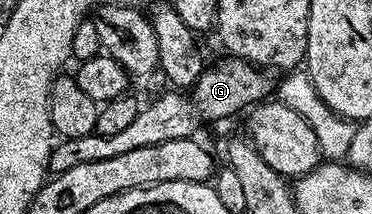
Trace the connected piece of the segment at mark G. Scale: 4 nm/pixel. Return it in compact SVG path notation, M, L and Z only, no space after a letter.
M225 55L216 64L203 67L200 78L190 91L167 90L150 105L139 107L136 119L123 132L108 136L62 138L50 153L50 172L57 174L81 166L84 162L100 162L104 158L116 158L116 154L128 154L128 150L140 150L140 146L156 146L160 142L172 142L176 138L191 139L202 125L218 122L236 112L267 101L276 90L276 80L269 71L259 68L238 56Z

